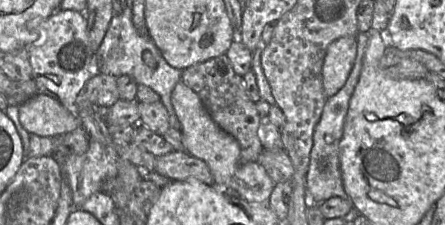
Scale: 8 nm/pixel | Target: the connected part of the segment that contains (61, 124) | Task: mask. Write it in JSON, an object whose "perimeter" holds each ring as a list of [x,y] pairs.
{"perimeter":[[[37,94],[20,105],[19,120],[27,132],[44,137],[57,137],[81,125],[76,114],[44,94]]]}

